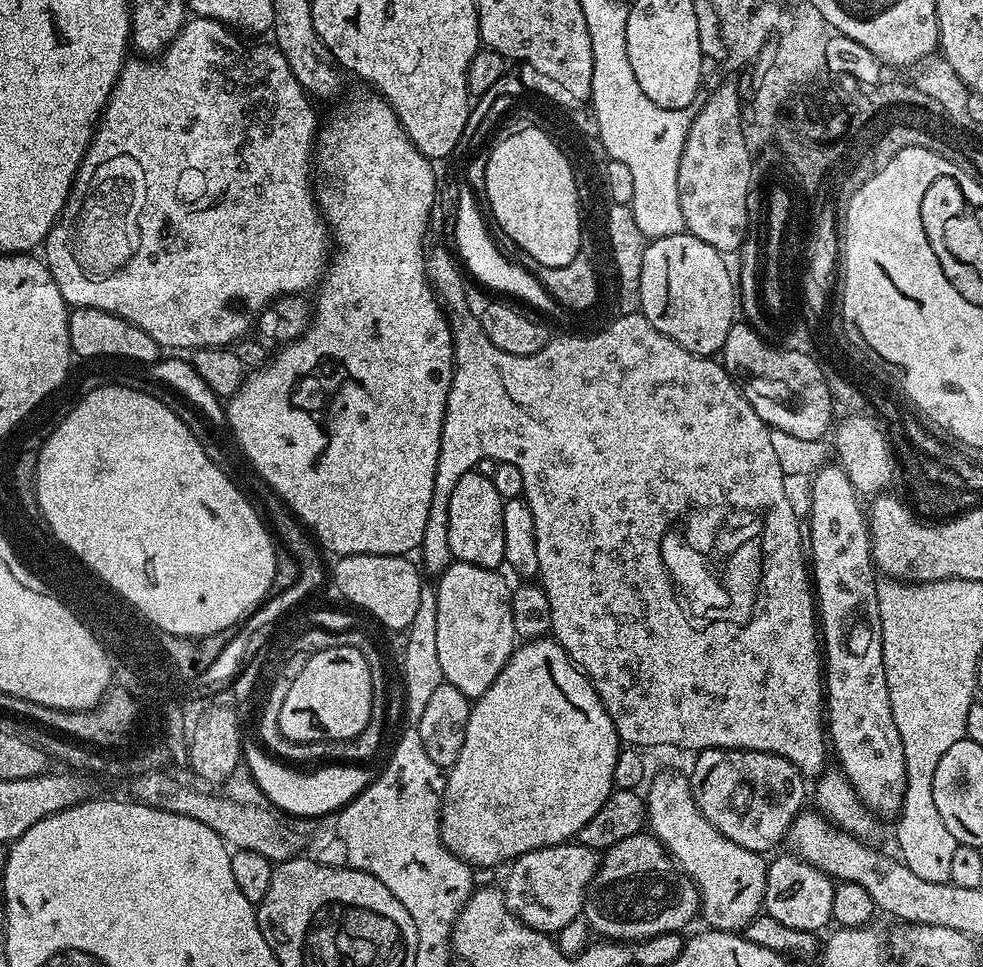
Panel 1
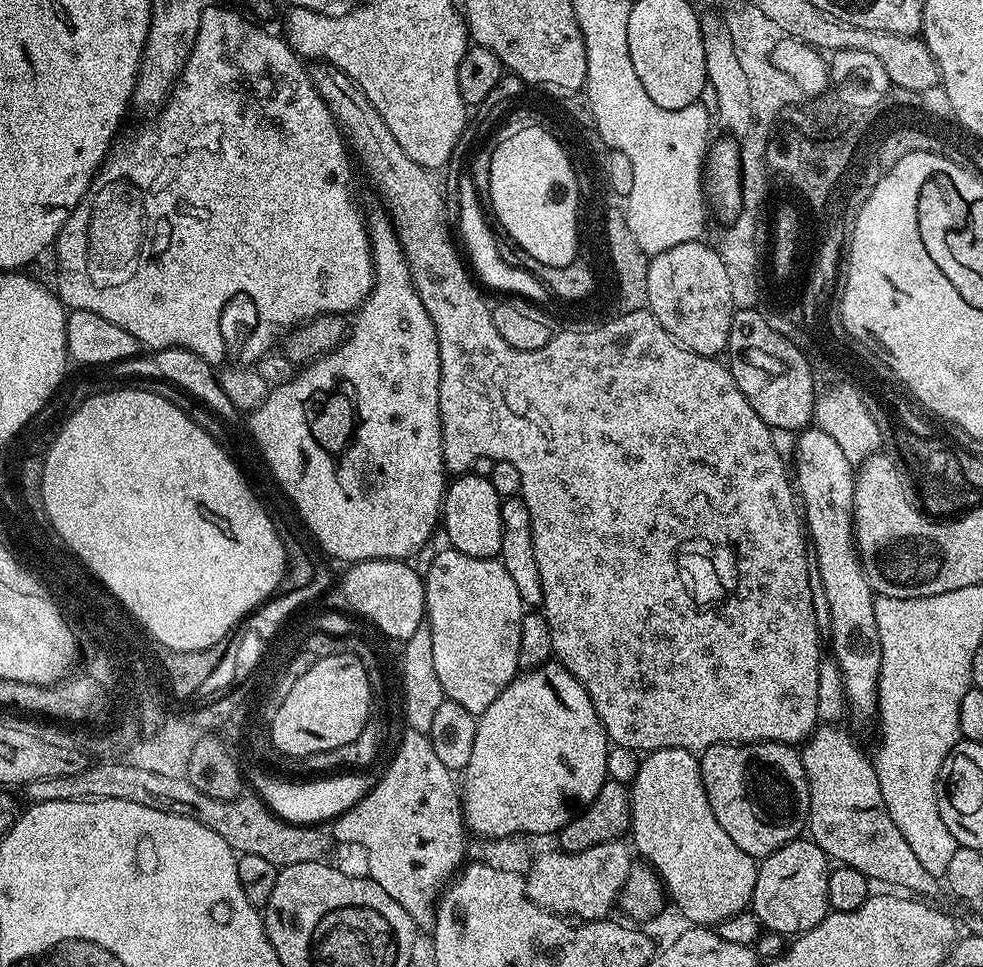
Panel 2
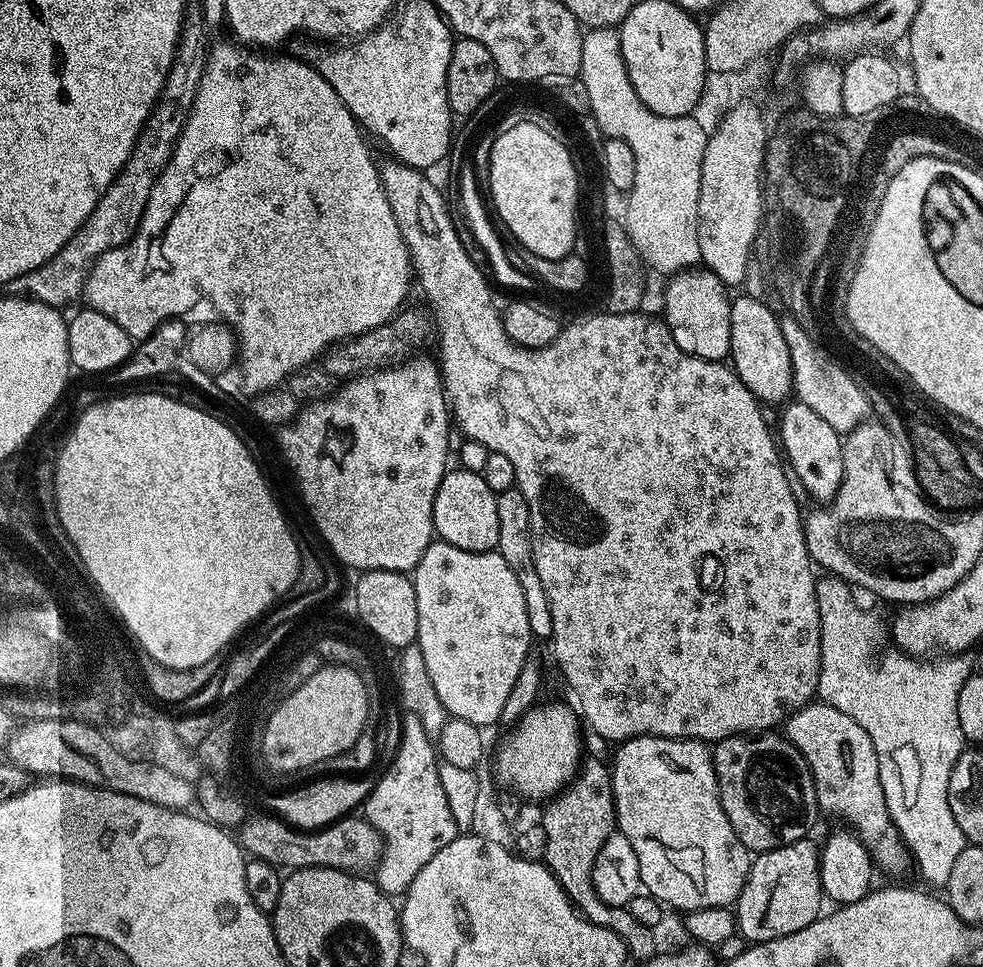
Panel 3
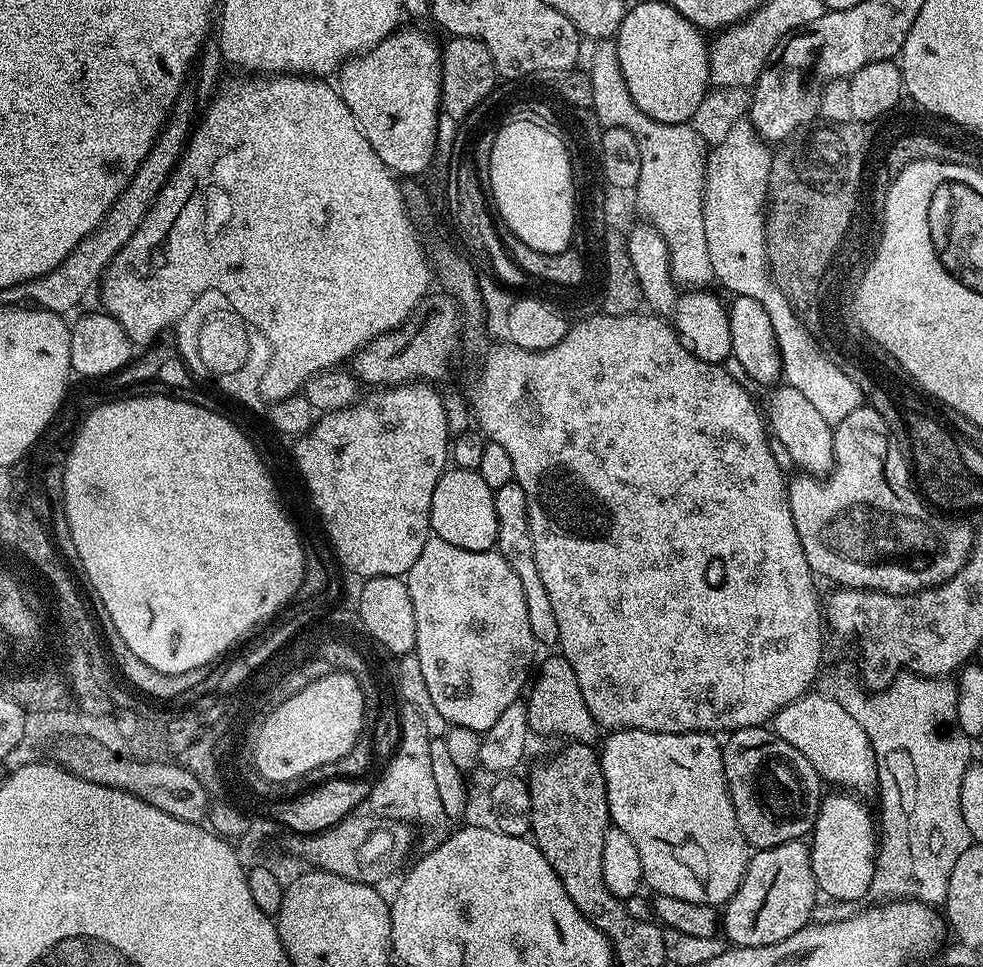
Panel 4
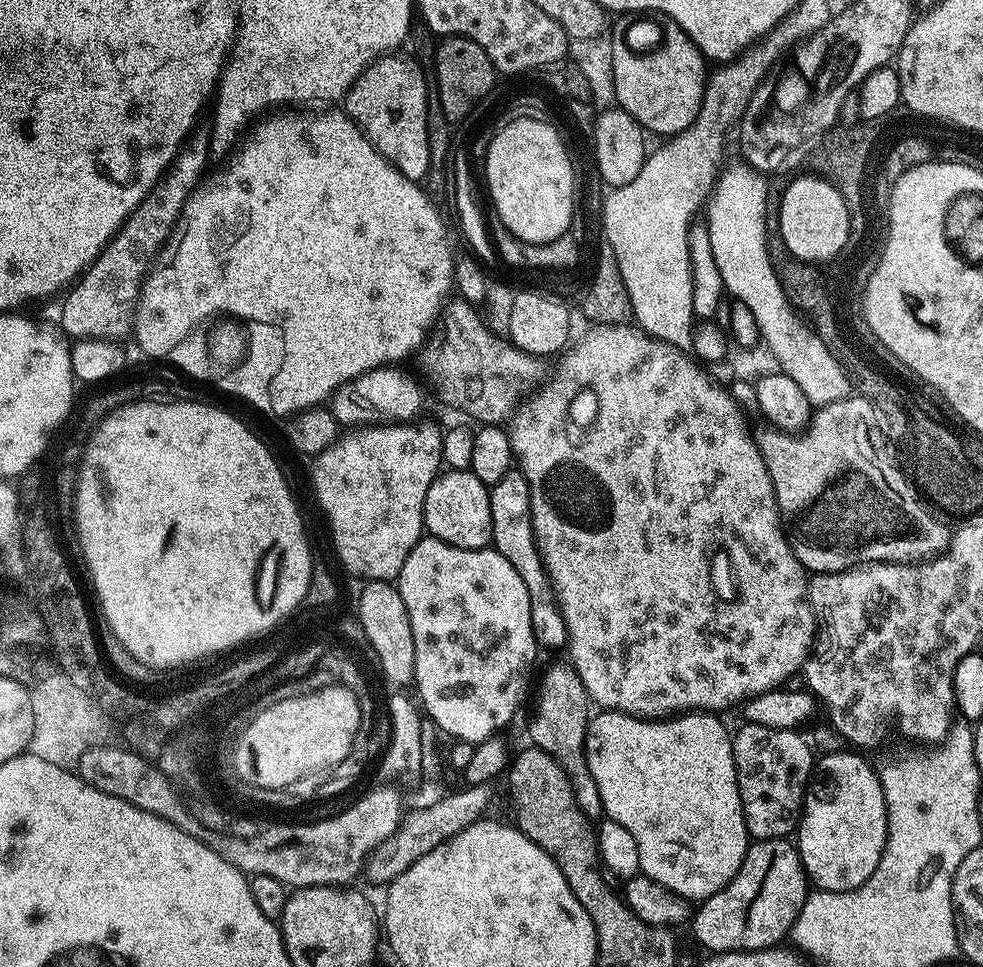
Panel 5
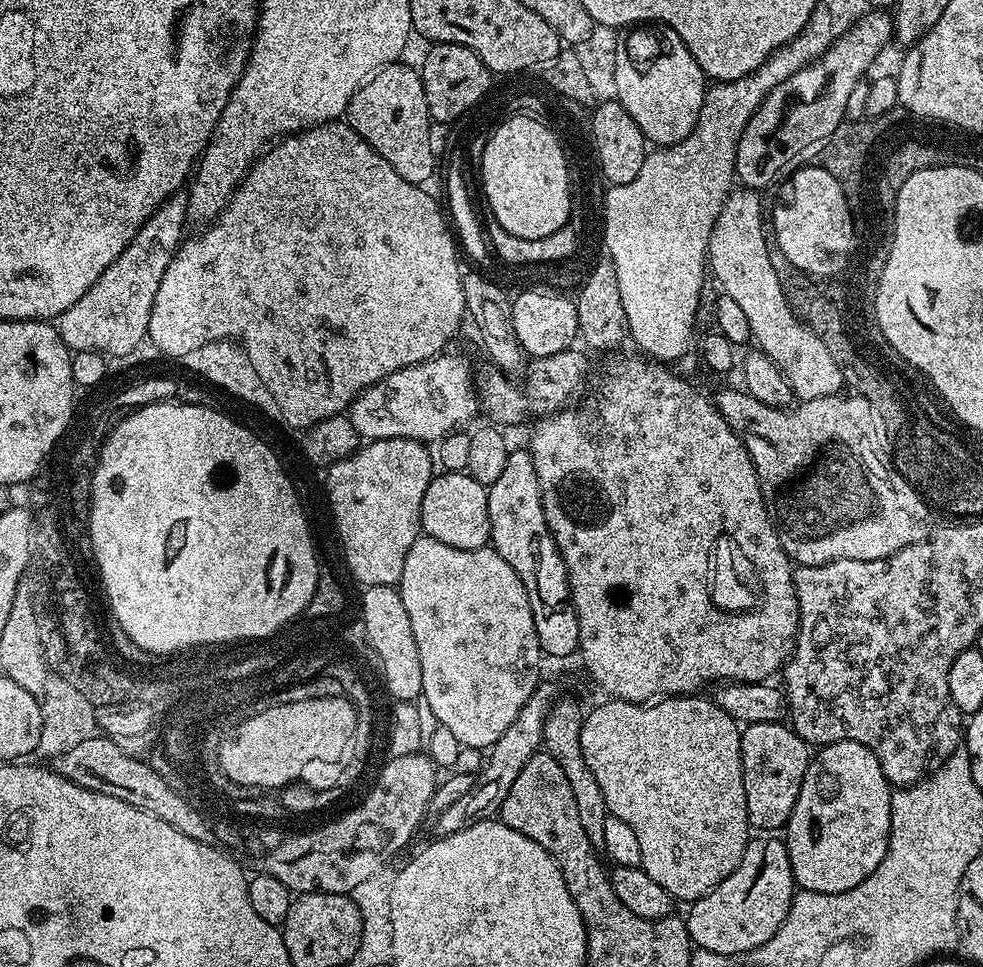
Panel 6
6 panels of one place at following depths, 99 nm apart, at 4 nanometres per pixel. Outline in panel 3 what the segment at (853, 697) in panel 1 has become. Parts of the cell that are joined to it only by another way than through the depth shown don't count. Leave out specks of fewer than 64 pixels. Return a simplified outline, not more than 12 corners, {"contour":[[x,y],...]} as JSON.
{"contour":[[792,402],[778,440],[791,475],[814,499],[835,500],[841,433]]}

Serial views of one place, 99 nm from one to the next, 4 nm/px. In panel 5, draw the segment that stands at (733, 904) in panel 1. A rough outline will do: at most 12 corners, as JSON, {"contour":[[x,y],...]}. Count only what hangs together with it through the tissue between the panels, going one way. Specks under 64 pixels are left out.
{"contour":[[600,710],[584,742],[640,872],[703,902],[750,837],[719,715]]}

